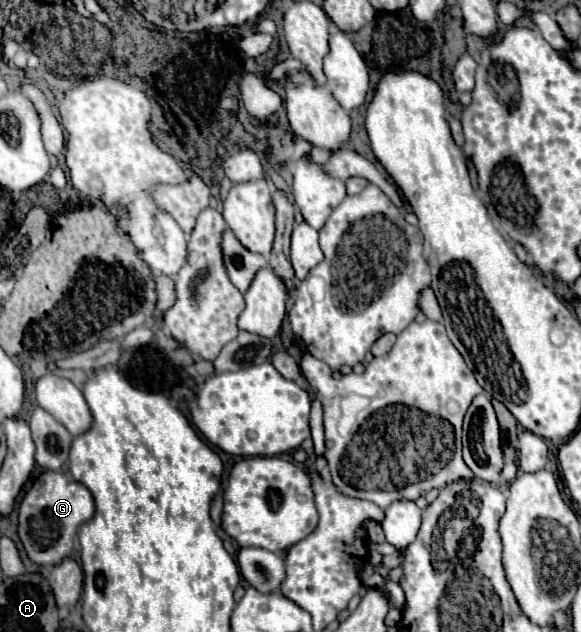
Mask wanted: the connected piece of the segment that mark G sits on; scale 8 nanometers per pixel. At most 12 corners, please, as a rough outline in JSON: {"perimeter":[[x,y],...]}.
{"perimeter":[[61,471],[19,505],[19,539],[37,565],[71,555],[95,503]]}

